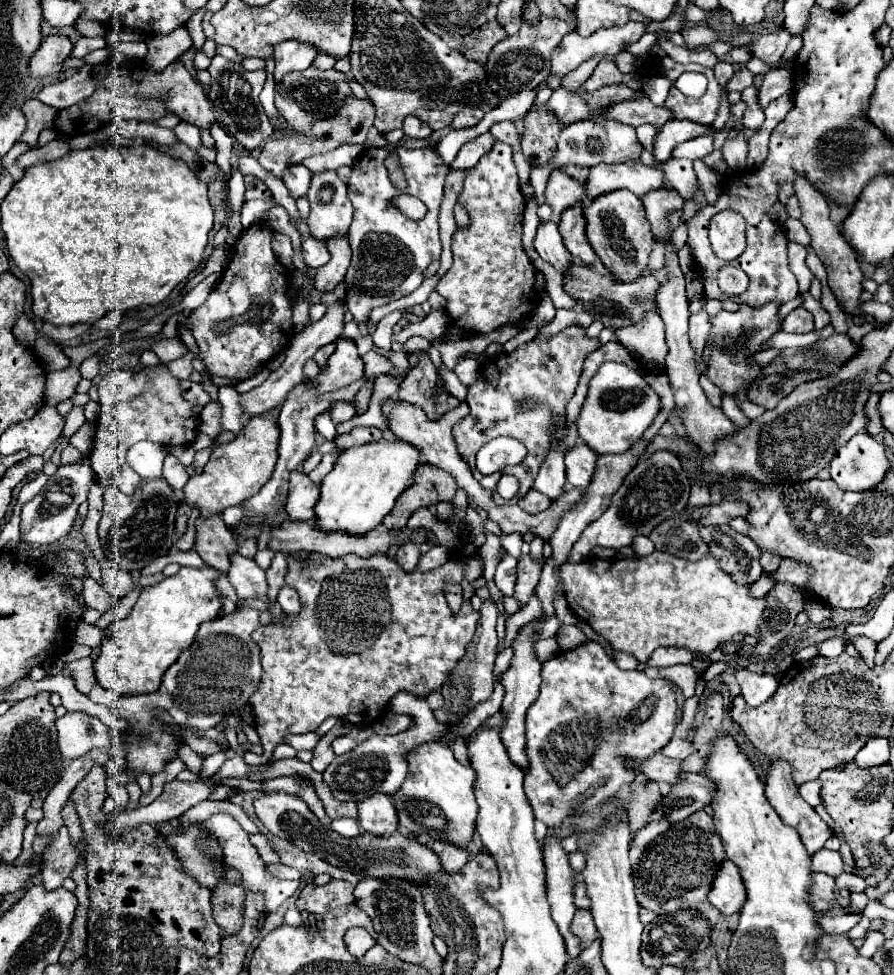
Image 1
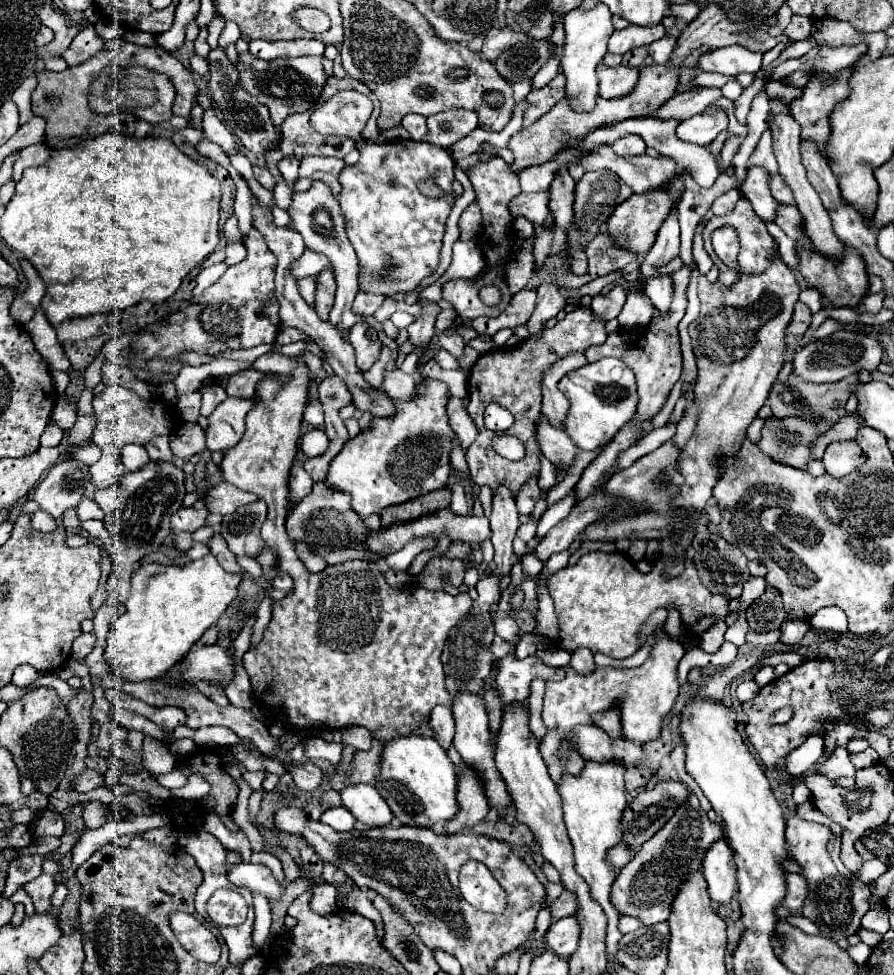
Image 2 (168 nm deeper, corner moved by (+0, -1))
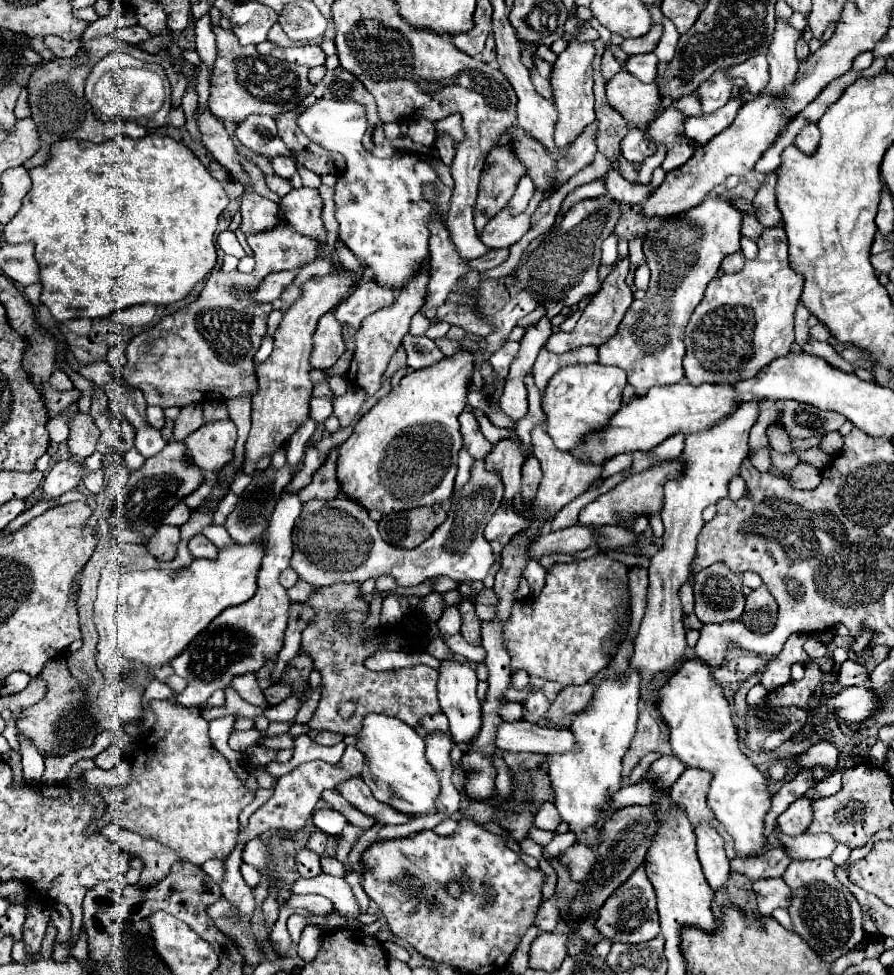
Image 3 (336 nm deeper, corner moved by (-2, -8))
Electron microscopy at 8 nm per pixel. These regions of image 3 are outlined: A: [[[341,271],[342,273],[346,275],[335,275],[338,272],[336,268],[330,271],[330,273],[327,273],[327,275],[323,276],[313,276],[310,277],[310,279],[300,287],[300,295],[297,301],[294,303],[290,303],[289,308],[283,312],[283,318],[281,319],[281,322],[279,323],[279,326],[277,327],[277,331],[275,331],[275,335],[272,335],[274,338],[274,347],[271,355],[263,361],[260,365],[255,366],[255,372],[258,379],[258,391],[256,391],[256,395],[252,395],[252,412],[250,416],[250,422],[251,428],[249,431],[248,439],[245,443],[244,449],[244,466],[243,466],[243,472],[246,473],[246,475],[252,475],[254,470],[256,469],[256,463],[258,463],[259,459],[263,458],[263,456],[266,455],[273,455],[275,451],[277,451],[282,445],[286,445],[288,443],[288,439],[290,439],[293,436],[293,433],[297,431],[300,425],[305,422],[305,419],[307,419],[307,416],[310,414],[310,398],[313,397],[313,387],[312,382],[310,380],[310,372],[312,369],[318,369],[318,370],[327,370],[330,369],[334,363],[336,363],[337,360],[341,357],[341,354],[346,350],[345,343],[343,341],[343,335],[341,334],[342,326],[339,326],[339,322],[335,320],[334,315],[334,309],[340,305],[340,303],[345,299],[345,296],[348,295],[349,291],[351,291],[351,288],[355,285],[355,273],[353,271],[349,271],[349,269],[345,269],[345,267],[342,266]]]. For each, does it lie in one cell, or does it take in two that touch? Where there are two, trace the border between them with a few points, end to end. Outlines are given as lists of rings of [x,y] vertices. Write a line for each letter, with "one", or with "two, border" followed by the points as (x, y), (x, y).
A: two, border (333, 310), (329, 310), (318, 321), (312, 335), (312, 348), (309, 357), (311, 369)

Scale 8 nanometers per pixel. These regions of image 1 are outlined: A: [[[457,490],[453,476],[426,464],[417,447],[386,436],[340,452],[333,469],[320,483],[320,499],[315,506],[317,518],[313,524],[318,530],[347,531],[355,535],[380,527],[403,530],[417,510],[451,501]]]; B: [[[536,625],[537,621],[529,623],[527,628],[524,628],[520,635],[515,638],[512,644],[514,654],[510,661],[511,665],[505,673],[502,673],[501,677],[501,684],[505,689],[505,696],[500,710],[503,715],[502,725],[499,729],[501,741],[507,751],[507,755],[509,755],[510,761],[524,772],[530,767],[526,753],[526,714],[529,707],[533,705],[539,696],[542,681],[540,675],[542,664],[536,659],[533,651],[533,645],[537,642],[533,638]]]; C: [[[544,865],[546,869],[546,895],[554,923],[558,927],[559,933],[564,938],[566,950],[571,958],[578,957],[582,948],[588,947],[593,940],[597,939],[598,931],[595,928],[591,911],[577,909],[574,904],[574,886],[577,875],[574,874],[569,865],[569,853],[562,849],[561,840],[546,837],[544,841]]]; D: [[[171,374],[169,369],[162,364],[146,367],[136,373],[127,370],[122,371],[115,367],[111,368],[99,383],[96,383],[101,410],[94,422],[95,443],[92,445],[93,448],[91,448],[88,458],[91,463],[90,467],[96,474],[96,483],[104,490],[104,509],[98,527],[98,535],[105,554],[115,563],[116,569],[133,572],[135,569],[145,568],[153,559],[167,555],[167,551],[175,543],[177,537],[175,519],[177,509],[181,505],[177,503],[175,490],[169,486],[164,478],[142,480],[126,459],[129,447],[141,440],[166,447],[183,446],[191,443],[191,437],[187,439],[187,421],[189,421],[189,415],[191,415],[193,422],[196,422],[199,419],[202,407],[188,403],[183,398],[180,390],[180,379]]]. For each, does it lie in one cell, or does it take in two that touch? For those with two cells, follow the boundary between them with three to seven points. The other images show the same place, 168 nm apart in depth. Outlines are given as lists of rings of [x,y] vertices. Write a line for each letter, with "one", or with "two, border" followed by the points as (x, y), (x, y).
A: two, border (425, 463), (416, 470), (413, 483), (382, 518), (381, 526)
B: one
C: two, border (577, 909), (573, 913), (569, 929), (582, 947)
D: two, border (141, 479), (131, 494), (125, 494), (115, 486), (103, 489)

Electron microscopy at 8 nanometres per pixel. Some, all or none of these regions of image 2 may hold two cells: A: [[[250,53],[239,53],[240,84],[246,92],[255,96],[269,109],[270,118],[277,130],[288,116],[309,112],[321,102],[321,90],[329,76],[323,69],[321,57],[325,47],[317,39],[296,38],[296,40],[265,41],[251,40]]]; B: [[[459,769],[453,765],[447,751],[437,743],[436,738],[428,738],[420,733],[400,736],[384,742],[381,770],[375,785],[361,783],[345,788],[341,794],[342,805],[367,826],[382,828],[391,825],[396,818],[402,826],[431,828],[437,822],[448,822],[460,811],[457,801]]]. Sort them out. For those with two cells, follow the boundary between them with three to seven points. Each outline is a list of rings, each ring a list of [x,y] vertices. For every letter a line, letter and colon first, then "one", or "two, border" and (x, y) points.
A: two, border (249, 53), (265, 60), (311, 54), (321, 56)
B: two, border (374, 785), (384, 801), (394, 817)

